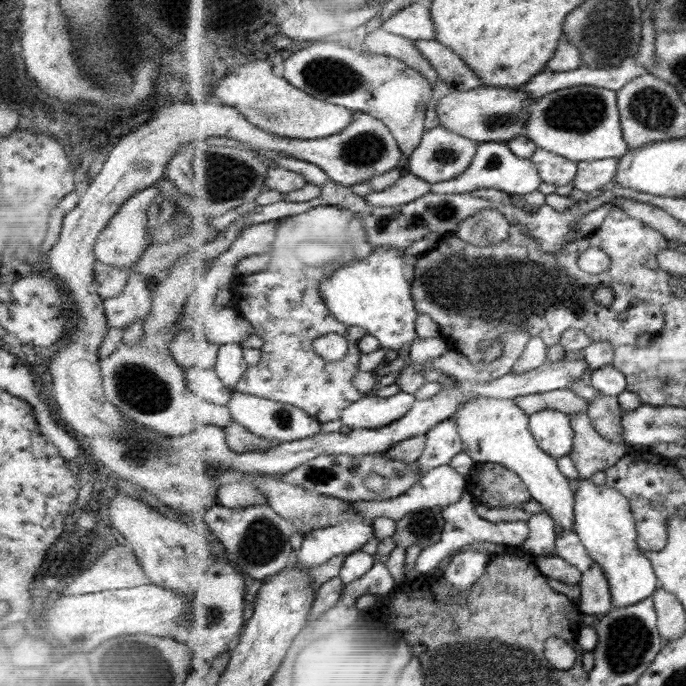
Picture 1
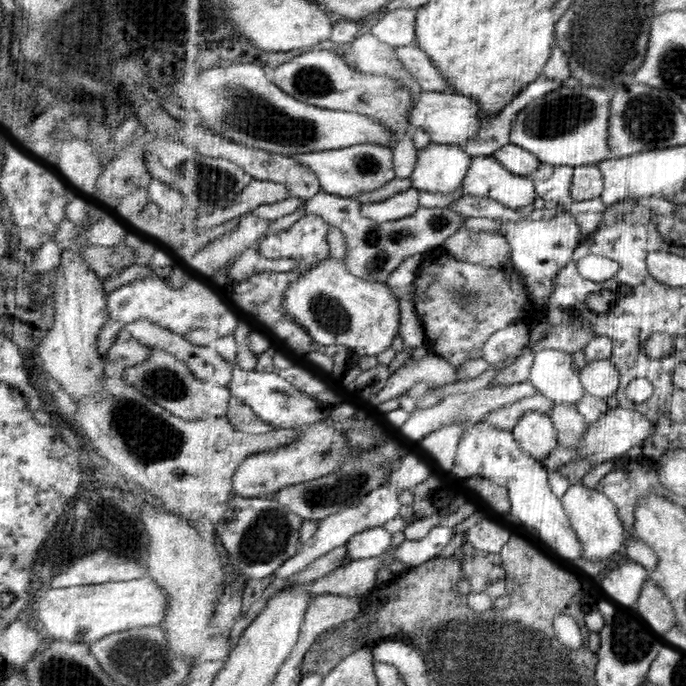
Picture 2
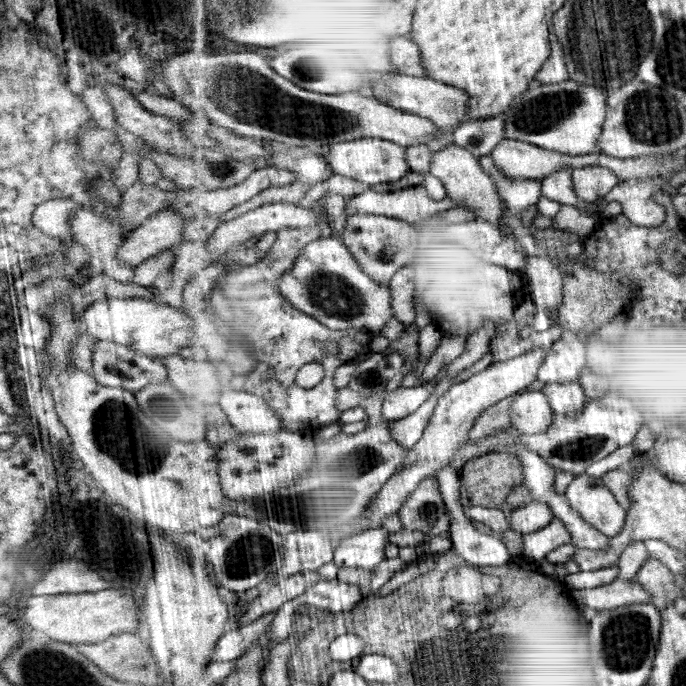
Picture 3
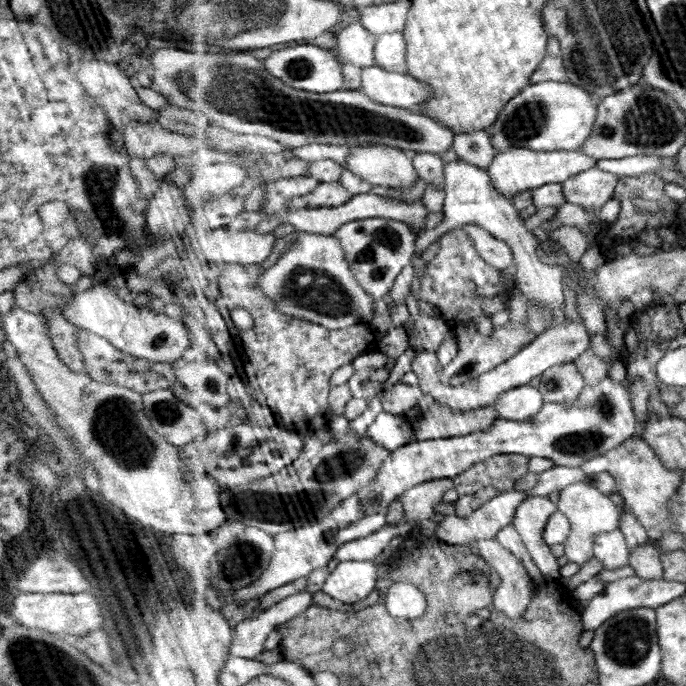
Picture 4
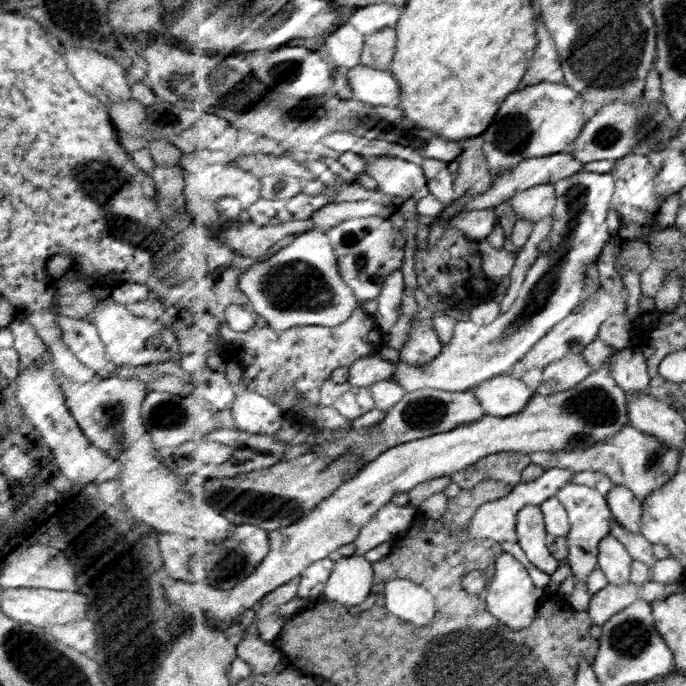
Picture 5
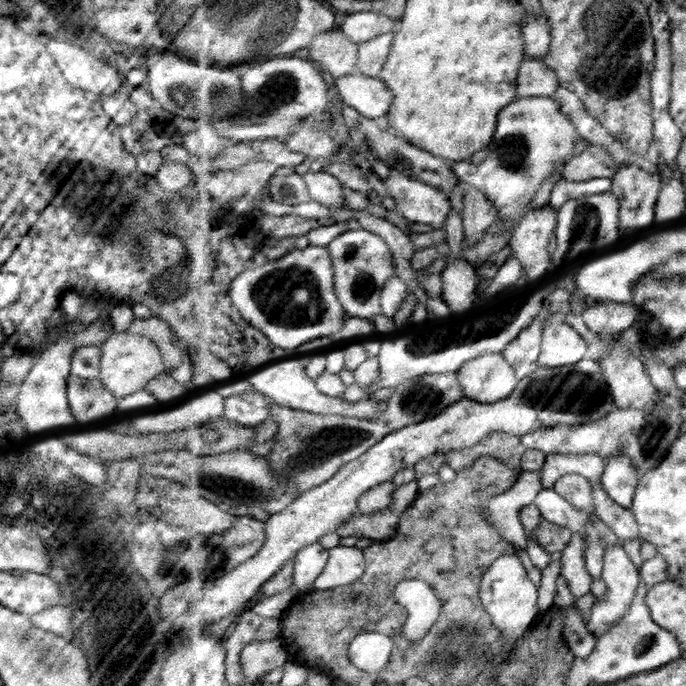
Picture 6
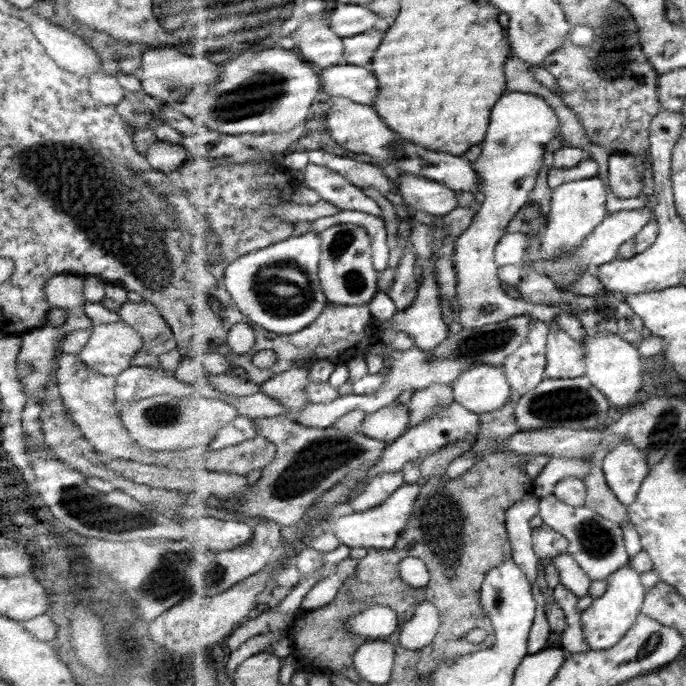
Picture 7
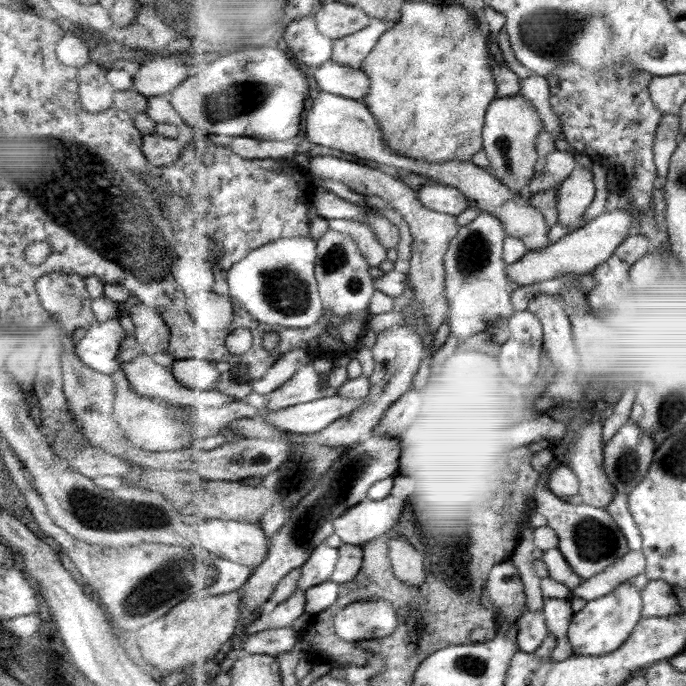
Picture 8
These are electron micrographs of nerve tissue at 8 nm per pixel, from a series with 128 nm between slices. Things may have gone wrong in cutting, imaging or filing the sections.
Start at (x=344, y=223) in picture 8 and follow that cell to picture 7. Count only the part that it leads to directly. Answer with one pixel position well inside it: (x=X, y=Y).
(x=379, y=233)

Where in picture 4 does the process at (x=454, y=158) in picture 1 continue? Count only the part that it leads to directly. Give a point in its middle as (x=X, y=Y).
(x=471, y=198)

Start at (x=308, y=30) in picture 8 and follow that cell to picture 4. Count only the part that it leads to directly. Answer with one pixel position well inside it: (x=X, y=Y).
(x=357, y=44)

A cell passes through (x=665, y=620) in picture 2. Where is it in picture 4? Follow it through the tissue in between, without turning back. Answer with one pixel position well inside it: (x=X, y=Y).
(x=647, y=561)

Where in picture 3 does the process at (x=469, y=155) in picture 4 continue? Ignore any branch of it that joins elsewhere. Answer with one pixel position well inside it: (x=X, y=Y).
(x=481, y=137)

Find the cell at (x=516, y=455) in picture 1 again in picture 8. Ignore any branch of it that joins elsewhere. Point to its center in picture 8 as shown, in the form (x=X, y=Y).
(x=602, y=626)

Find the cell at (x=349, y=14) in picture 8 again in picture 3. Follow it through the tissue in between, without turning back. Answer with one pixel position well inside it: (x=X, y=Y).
(x=398, y=21)

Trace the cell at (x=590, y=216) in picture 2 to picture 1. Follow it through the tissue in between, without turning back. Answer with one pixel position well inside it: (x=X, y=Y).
(x=554, y=170)

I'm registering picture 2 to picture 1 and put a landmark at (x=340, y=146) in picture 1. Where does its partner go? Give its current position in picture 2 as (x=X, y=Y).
(x=332, y=157)

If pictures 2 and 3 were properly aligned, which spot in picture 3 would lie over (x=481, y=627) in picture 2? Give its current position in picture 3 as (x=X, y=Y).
(x=468, y=645)

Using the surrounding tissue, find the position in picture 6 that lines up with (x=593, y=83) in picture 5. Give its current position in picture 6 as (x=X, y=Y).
(x=597, y=93)

